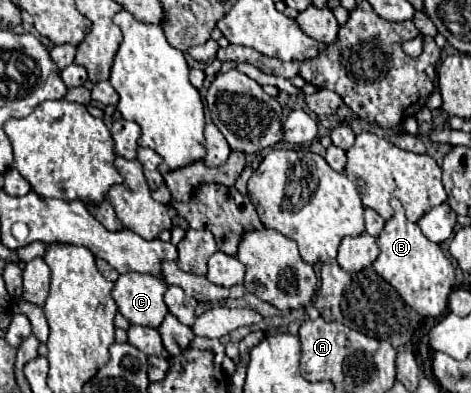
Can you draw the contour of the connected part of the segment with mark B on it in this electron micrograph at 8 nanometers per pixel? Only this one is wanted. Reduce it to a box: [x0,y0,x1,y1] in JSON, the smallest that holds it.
[373,199,455,317]

